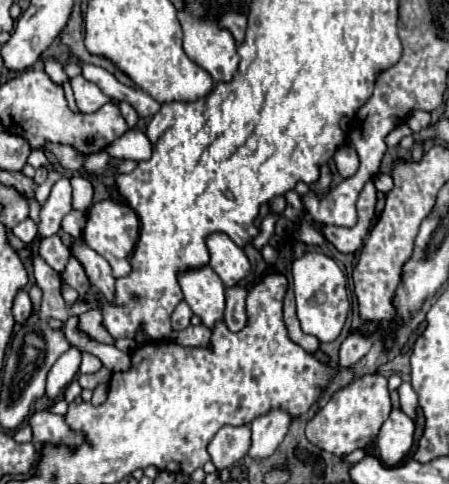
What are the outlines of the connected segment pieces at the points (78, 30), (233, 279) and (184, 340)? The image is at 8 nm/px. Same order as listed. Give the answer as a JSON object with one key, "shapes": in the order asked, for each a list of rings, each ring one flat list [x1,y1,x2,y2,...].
{"shapes":[[[79,5,73,7,73,13,71,13,71,17,69,17,69,23,67,23,67,27,61,31,61,41,71,49,71,53,73,53,79,61,91,63,91,65,99,65,99,67,107,69,109,73,113,73,113,75,115,75,119,81,123,81,127,87,137,89,137,85,135,85,127,75,123,75,123,71,121,71,111,59,99,57,99,55,91,55,91,53,87,51,87,47,85,47,85,35,83,35,83,17,81,17]],[[211,233,211,235,205,239,205,243,207,243,209,255,211,255,209,267,219,275,219,279,225,283,225,287,237,285,237,283,249,273,249,259,247,259,247,255,245,255,243,249,237,247,227,235,223,235,223,233]],[[203,323,193,327,189,325,187,329,183,331,177,331,175,333,175,341,179,345,191,345,191,347,203,347,203,345,209,345,209,339,211,339,211,329,205,327]]]}

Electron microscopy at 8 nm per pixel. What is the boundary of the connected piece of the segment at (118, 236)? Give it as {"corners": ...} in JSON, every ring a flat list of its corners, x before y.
{"corners":[[103,199,103,201,95,203,87,213,87,225,83,229,83,237,85,237,85,243,93,251,97,251,101,257,105,257,109,261,111,273,115,279,127,277,131,273,129,255,139,239,139,219,127,203,121,203,115,199]]}

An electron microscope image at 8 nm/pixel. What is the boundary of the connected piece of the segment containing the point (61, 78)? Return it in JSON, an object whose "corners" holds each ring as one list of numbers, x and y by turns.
{"corners":[[57,59,45,61,45,71,47,71,47,75,49,75,55,83,59,83,59,85,63,85,65,81,69,81,67,75,65,75,65,71,63,71,63,65,61,65]]}

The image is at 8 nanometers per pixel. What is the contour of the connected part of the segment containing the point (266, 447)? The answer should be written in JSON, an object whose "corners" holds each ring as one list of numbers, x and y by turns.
{"corners":[[271,409,251,421,251,457,269,457,283,441,291,423,291,415,283,409]]}

